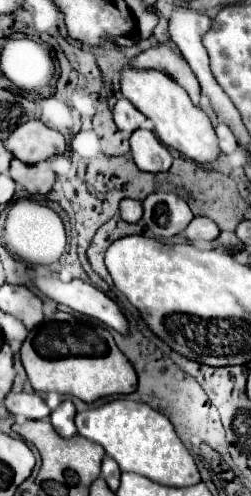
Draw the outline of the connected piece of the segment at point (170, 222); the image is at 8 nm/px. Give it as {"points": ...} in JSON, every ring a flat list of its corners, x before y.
{"points":[[151,193,143,201,143,225,155,237,173,237,191,223,189,205,175,193]]}

